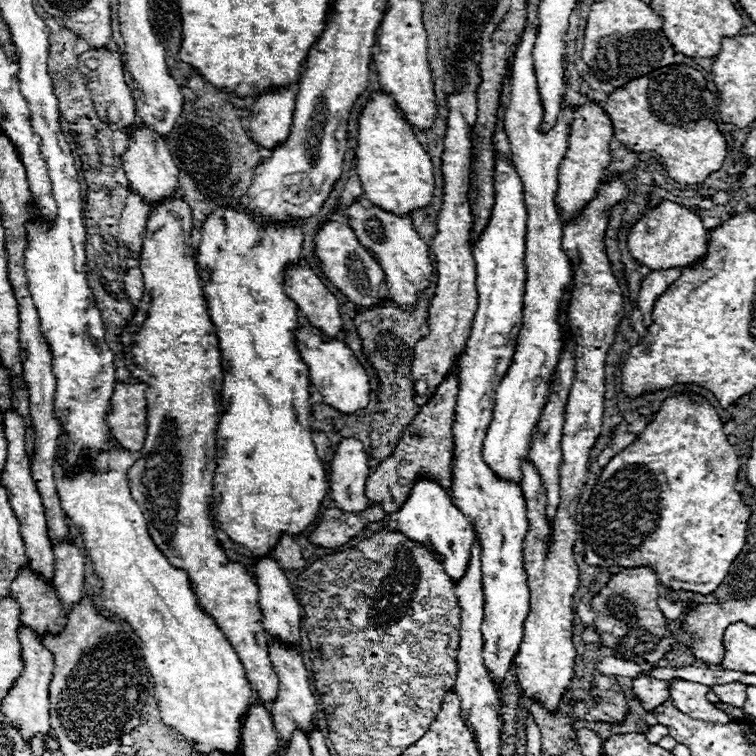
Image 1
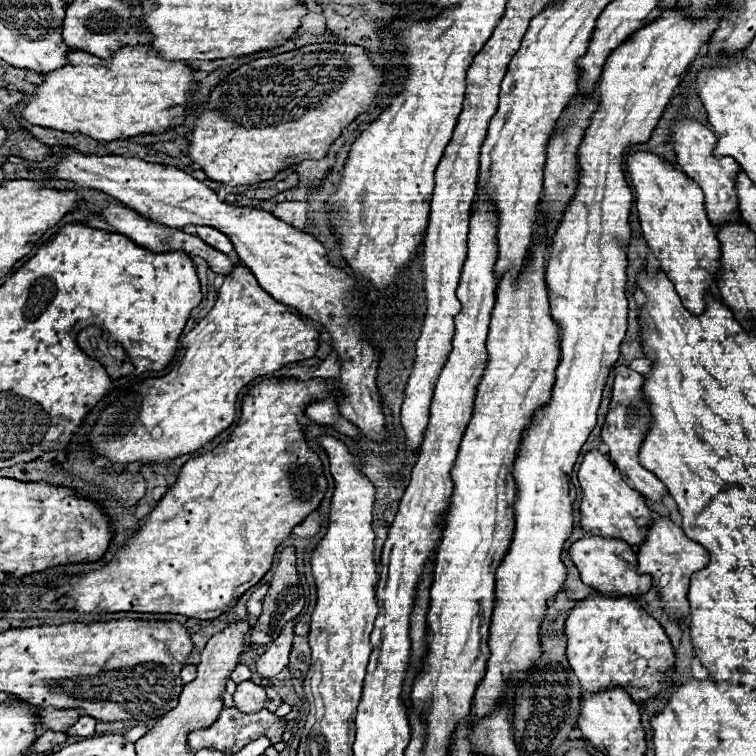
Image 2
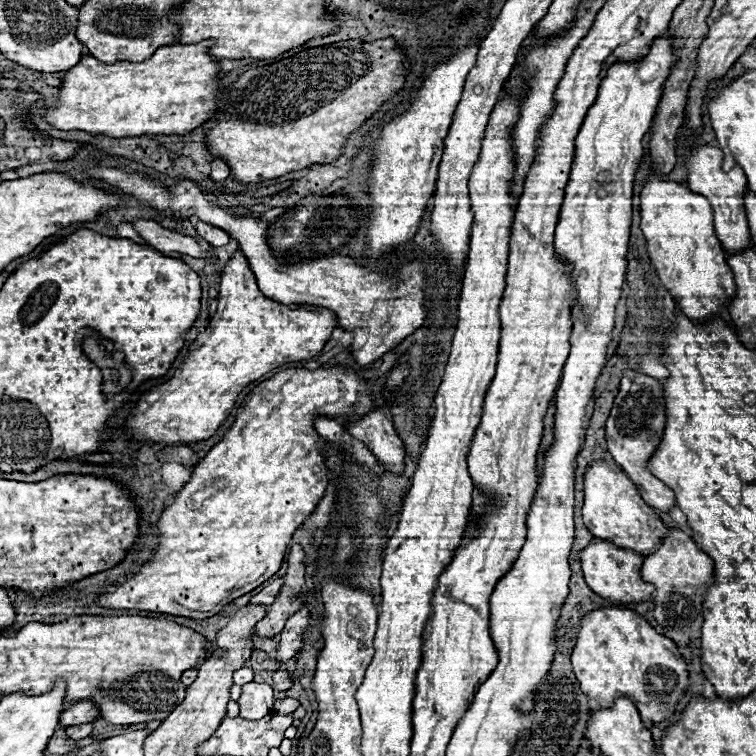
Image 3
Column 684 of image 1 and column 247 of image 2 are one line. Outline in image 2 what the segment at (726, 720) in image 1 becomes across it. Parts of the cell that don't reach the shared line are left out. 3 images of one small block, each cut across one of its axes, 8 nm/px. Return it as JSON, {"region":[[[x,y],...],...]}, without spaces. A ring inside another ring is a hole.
{"region":[[[248,680],[236,688],[234,706],[240,712],[246,712],[246,714],[260,712],[264,708],[264,702],[266,702],[266,688],[264,686],[258,686],[252,680]]]}

